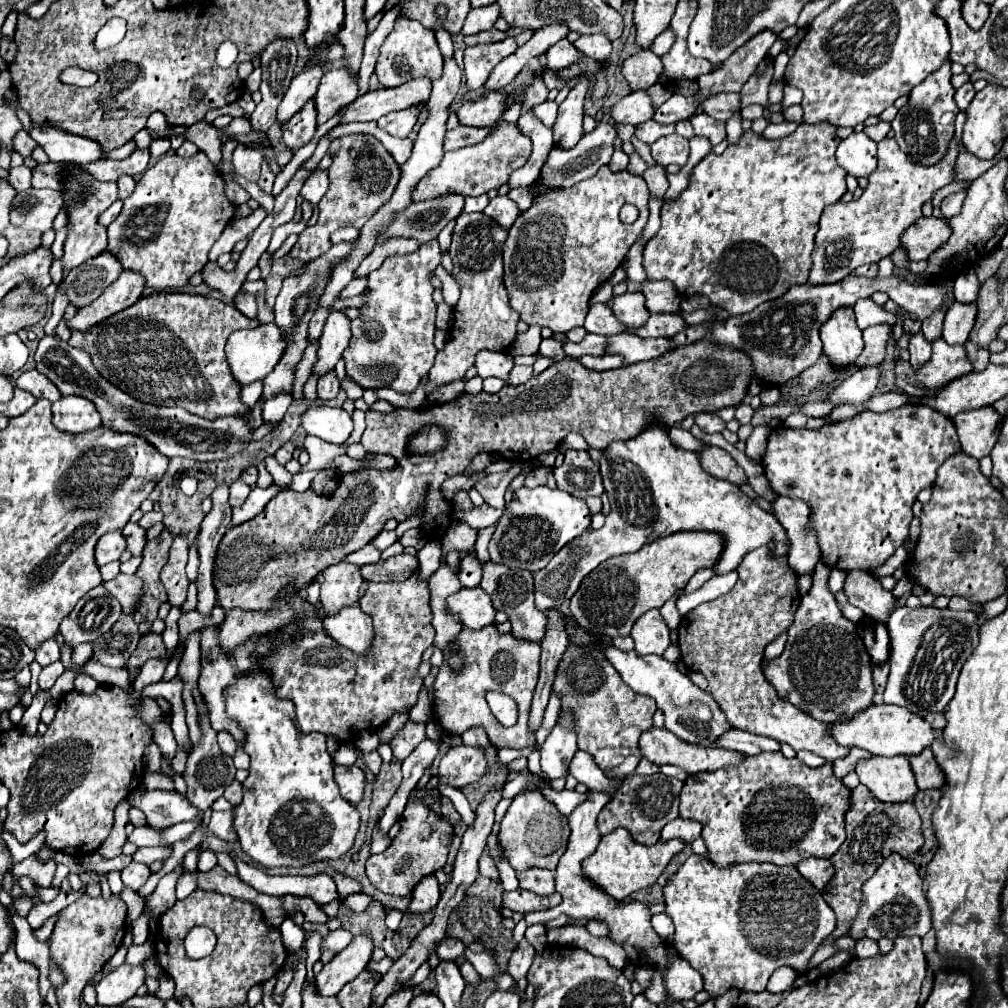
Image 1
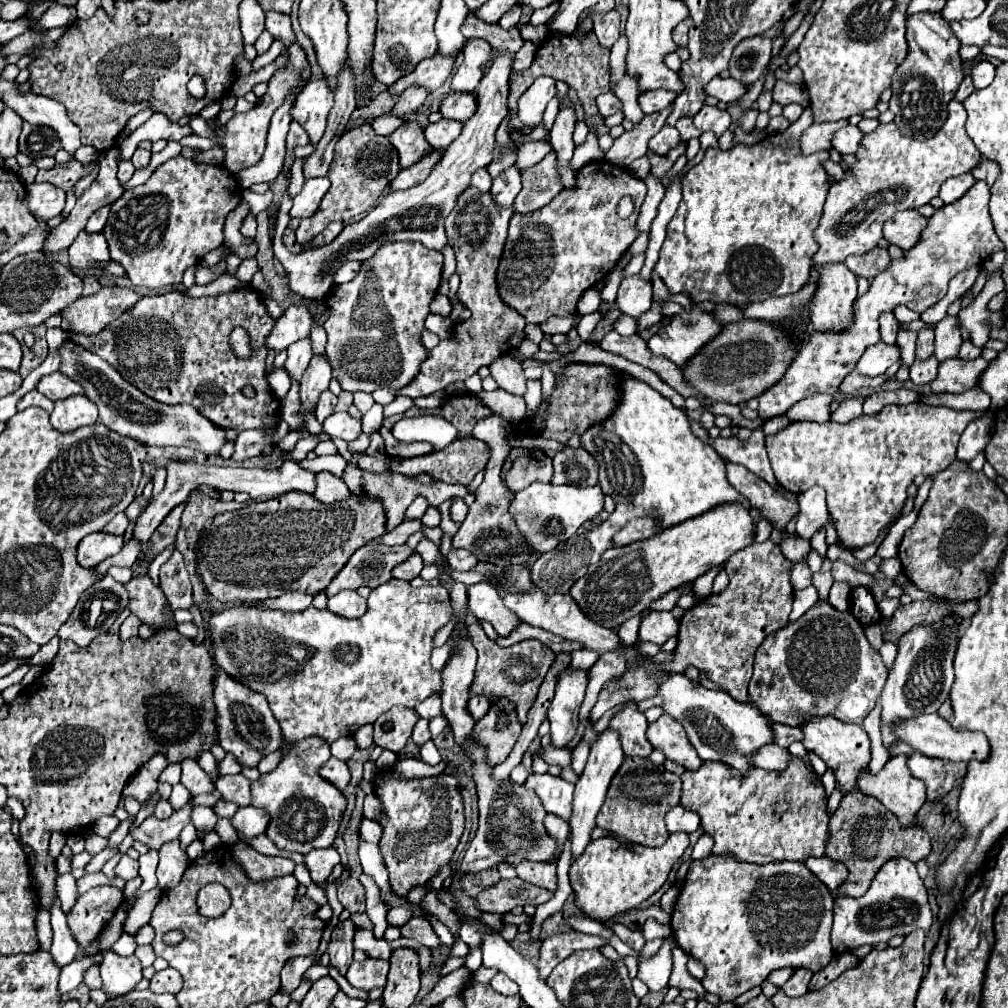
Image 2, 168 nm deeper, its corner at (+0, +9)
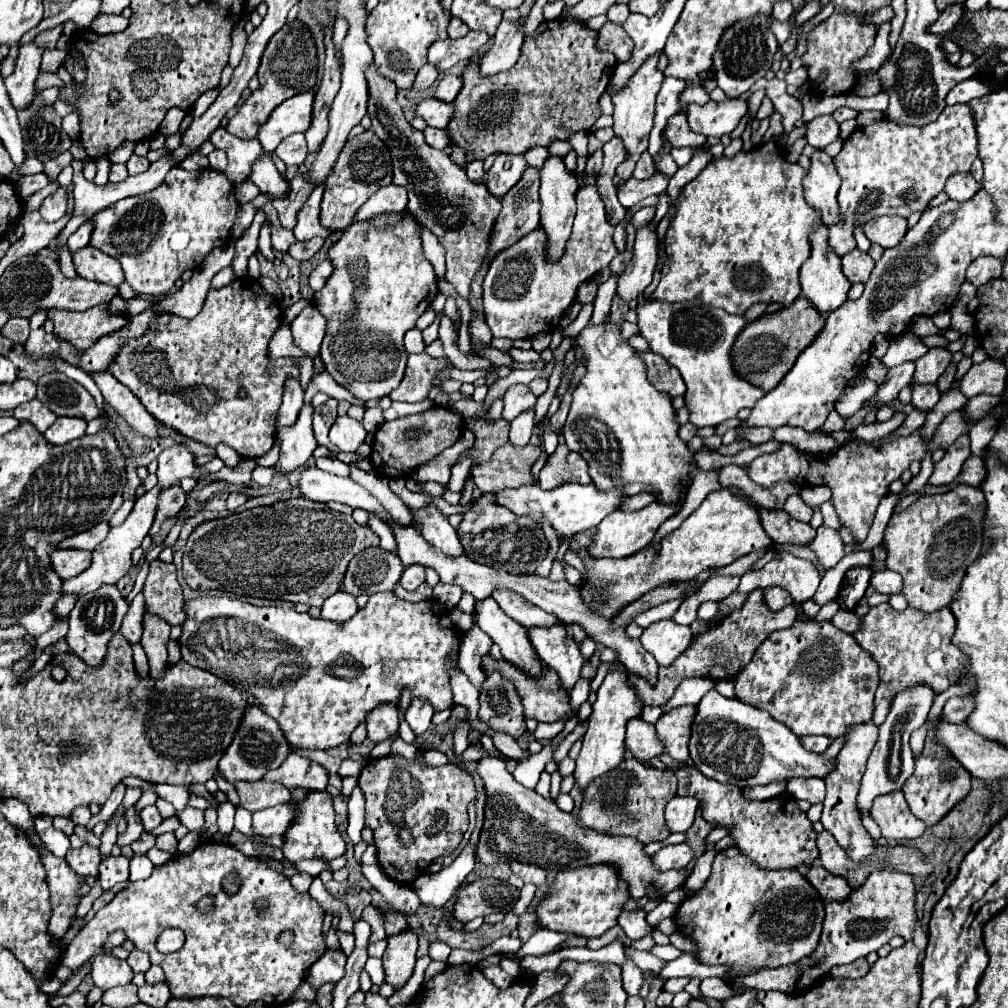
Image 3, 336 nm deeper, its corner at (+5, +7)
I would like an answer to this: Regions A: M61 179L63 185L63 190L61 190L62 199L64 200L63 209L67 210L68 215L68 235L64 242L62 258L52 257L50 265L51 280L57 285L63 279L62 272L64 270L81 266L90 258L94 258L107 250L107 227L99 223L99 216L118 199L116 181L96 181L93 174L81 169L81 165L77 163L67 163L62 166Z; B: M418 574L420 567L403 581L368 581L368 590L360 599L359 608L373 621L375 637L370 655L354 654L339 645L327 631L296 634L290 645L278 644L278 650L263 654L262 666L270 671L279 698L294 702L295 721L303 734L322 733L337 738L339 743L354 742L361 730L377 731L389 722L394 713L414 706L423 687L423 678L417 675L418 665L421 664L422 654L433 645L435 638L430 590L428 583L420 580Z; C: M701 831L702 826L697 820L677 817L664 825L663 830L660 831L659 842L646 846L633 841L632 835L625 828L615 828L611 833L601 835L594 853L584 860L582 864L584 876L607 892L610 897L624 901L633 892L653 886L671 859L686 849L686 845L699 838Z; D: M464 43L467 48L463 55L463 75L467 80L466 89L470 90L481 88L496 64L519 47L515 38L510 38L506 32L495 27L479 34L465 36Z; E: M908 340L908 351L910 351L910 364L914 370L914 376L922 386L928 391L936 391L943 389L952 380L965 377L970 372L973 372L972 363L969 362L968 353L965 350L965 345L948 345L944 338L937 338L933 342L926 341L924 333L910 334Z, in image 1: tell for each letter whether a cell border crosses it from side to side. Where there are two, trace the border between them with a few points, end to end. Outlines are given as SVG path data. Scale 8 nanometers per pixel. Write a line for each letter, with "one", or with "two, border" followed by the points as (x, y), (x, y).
A: one
B: one
C: two, border (660, 839), (679, 838), (685, 845)
D: two, border (507, 37), (500, 41), (480, 43), (467, 47)
E: two, border (931, 342), (930, 356), (925, 362), (914, 368)

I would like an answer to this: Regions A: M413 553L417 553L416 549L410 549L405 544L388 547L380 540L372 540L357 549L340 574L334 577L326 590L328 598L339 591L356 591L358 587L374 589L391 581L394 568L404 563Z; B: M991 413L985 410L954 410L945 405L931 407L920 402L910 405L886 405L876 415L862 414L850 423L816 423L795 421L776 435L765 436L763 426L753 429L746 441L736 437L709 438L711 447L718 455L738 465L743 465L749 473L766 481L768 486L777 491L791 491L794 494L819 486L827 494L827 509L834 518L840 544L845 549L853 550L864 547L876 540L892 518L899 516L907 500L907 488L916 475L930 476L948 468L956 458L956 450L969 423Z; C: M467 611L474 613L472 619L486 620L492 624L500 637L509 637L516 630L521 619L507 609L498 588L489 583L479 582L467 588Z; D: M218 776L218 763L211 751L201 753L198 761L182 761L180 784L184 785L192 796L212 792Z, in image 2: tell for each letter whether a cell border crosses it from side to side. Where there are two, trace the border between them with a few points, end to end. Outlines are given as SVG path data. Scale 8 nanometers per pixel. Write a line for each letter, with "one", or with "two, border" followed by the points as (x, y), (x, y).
A: one
B: two, border (765, 436), (764, 447), (767, 459), (775, 480), (782, 489)
C: one
D: two, border (196, 761), (206, 774), (213, 786)

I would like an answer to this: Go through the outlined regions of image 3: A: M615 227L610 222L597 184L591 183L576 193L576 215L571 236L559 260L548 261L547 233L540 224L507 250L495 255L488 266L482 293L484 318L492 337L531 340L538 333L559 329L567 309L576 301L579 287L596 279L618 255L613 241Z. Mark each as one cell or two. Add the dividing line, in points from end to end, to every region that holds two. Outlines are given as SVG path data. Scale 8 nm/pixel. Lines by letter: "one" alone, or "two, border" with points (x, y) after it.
A: one

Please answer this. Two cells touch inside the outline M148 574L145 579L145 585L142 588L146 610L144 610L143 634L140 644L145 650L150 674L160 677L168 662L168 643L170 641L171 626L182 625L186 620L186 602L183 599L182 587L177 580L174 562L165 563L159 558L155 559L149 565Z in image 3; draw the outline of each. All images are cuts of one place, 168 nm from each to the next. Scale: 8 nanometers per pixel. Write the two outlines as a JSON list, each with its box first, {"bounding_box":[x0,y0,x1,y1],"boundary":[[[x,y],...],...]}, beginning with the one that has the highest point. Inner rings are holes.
[{"bounding_box":[142,561,186,625],"boundary":[[[151,561],[142,591],[146,610],[162,617],[168,625],[182,625],[186,620],[185,599],[177,580],[174,562]]]},{"bounding_box":[140,610,171,677],"boundary":[[[144,610],[143,634],[140,644],[145,650],[152,676],[160,677],[168,662],[168,643],[171,626],[149,610]]]}]

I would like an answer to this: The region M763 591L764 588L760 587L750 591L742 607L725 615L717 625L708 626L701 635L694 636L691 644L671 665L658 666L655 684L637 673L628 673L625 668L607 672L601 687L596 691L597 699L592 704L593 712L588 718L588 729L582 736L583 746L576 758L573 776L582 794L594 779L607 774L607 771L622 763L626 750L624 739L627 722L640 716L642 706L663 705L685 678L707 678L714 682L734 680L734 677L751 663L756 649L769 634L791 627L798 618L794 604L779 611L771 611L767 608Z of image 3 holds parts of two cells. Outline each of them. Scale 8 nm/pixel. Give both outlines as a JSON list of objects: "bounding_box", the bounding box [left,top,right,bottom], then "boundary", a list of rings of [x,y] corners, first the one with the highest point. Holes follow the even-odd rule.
[{"bounding_box":[627,587,797,706],"boundary":[[[756,587],[748,593],[747,600],[742,607],[734,609],[725,615],[717,625],[708,626],[701,635],[694,636],[691,644],[683,653],[675,658],[668,666],[658,666],[658,675],[655,684],[637,673],[628,673],[627,684],[634,688],[635,694],[644,705],[661,706],[673,695],[675,689],[685,678],[707,678],[718,680],[734,680],[734,677],[751,663],[751,659],[759,645],[765,641],[769,634],[791,627],[796,621],[797,610],[794,604],[779,611],[767,608],[764,598],[764,588]]]},{"bounding_box":[573,668,643,794],"boundary":[[[625,668],[607,672],[605,680],[596,691],[597,699],[593,703],[593,712],[588,718],[588,729],[582,736],[583,746],[581,752],[576,758],[576,768],[573,776],[575,783],[579,785],[581,793],[584,794],[590,783],[599,776],[607,774],[619,763],[622,763],[624,757],[625,734],[627,722],[634,717],[639,717],[642,711],[643,703],[635,694],[634,688],[627,684],[628,671]]]}]

